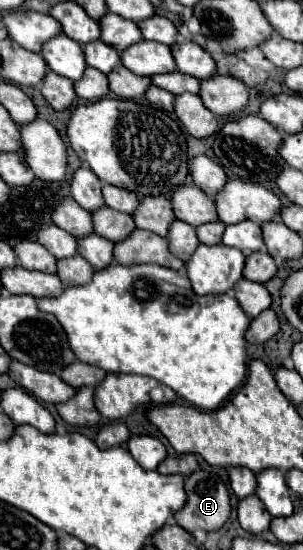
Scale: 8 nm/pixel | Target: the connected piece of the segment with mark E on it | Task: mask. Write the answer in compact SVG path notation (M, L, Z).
M195 471L185 479L187 503L179 515L177 525L189 533L203 529L207 533L219 531L231 515L231 497L225 483L209 471Z

